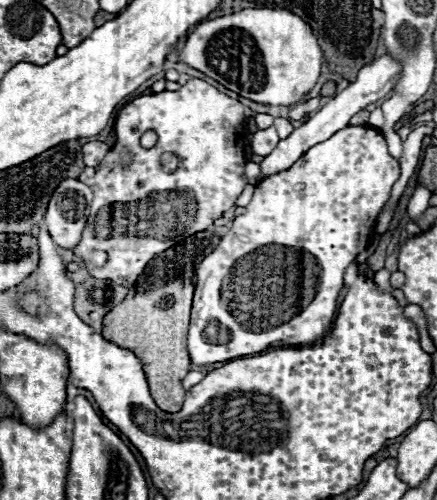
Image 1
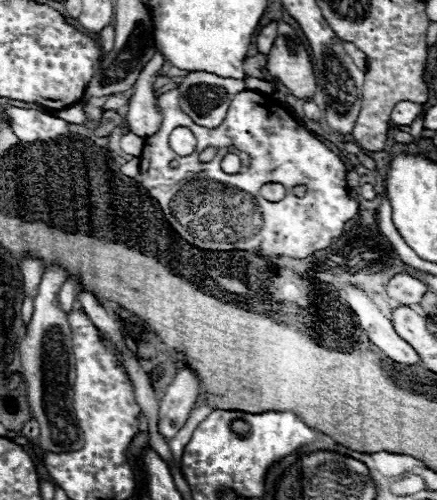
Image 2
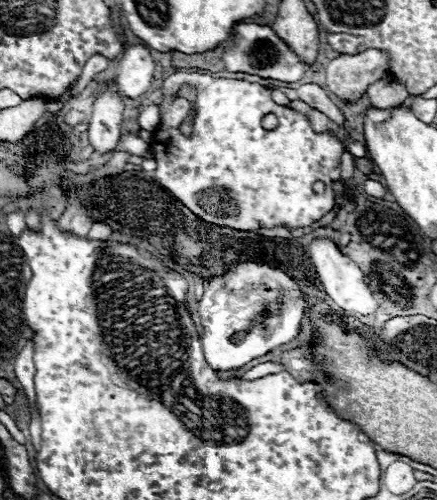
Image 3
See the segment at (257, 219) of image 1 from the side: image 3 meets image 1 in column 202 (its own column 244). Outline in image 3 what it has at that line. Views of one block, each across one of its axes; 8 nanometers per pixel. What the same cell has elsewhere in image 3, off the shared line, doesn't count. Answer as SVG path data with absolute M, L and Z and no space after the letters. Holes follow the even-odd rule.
M236 260L222 276L214 276L198 302L200 340L206 362L218 370L242 368L250 360L270 354L300 334L306 296L298 282L278 266Z

